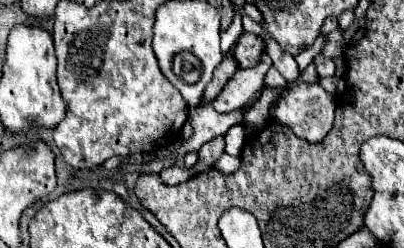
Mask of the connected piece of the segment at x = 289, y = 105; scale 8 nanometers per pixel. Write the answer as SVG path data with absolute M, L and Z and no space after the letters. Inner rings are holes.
M297 83L293 89L287 91L283 99L279 99L275 109L271 111L271 119L289 127L299 139L305 139L309 143L319 143L331 131L335 107L337 107L337 99L331 93L327 93L321 85Z

